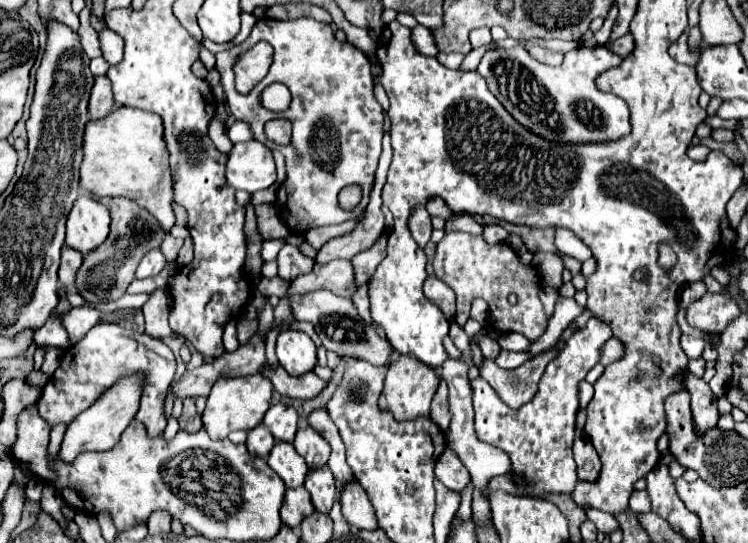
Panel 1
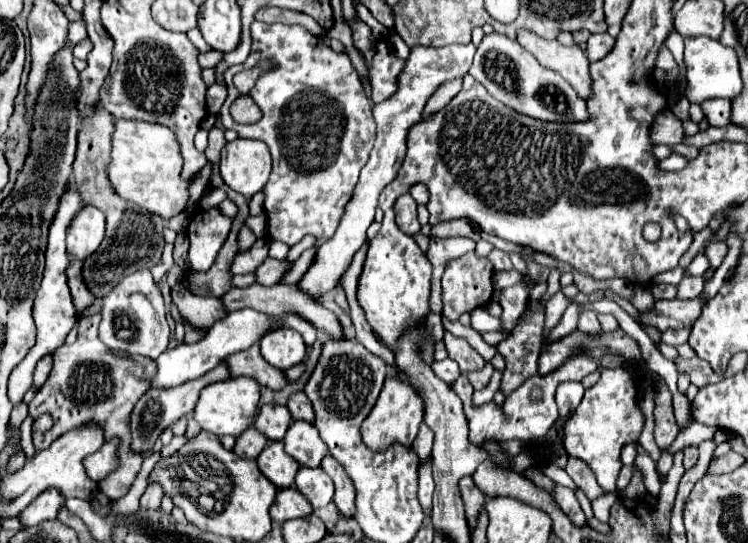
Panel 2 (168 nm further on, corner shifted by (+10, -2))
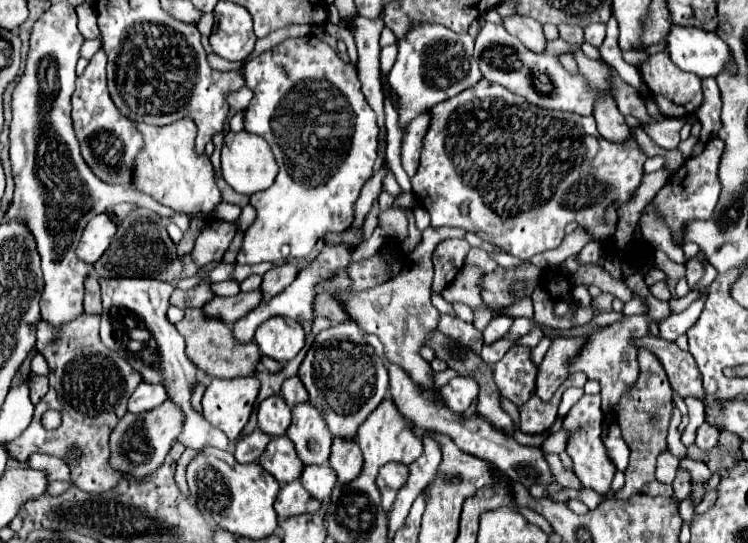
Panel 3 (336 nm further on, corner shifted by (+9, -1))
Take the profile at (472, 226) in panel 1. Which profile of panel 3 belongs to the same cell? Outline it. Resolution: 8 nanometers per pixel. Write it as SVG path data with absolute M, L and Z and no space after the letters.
M443 240L433 252L433 266L435 266L435 280L431 290L441 292L445 286L449 286L459 270L465 264L465 258L469 254L471 246L467 240Z

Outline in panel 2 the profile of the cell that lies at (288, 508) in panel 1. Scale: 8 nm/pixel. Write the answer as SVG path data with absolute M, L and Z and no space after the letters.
M296 487L278 489L276 499L270 507L270 517L272 521L278 521L278 523L284 523L296 517L308 517L310 513L312 513L310 501Z

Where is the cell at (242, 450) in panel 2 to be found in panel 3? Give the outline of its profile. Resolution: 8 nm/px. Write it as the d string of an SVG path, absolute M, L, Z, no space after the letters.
M259 428L253 430L251 434L239 438L237 444L235 444L235 460L241 462L241 464L255 462L263 454L263 450L269 444L269 440L271 440L269 434L261 432Z

